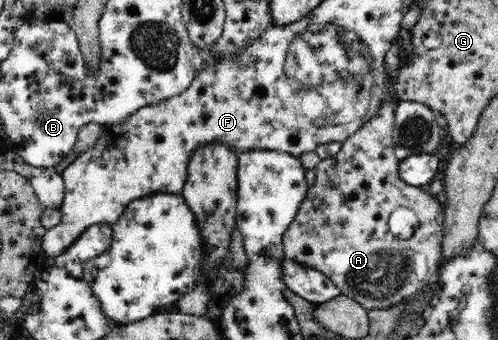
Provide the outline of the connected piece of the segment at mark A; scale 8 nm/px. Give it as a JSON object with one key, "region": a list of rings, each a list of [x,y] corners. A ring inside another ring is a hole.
{"region":[[[399,36],[393,40],[392,46],[388,48],[388,52],[384,54],[384,76],[388,77],[388,90],[385,91],[384,98],[382,98],[382,104],[377,106],[377,109],[368,117],[368,119],[362,124],[362,126],[348,137],[342,144],[340,150],[331,158],[322,159],[315,168],[316,181],[310,186],[307,196],[304,197],[304,201],[296,214],[296,218],[291,222],[291,225],[286,229],[286,234],[283,238],[283,250],[284,255],[296,263],[307,266],[314,270],[324,273],[328,276],[332,282],[340,289],[342,295],[353,298],[356,302],[359,302],[361,306],[368,312],[375,309],[390,309],[395,307],[399,302],[405,302],[411,298],[417,291],[422,291],[428,282],[439,280],[440,254],[441,254],[441,240],[444,237],[444,229],[442,229],[441,223],[444,222],[444,214],[442,214],[440,202],[432,197],[425,189],[420,187],[412,187],[403,182],[399,176],[399,162],[401,161],[394,154],[392,134],[395,125],[395,108],[398,105],[398,98],[394,89],[394,84],[398,76],[401,66],[404,64],[402,56],[403,43],[399,42]],[[398,207],[406,207],[414,211],[419,219],[419,226],[415,230],[414,235],[409,240],[399,240],[390,233],[388,229],[388,220],[392,212]]]}

